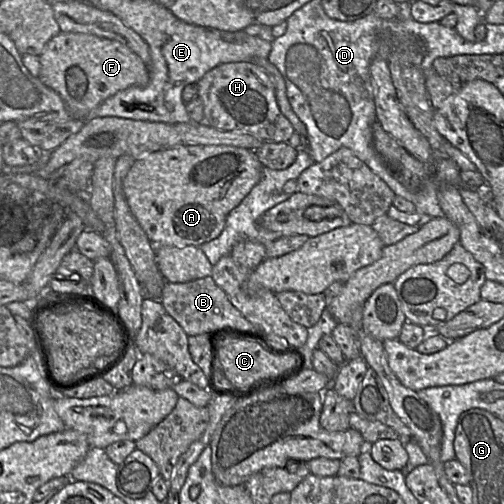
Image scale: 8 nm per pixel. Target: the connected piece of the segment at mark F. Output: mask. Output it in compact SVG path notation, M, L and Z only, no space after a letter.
M60 31L39 55L40 80L55 90L71 118L88 119L90 112L118 91L149 82L149 70L142 59L123 43L92 34Z

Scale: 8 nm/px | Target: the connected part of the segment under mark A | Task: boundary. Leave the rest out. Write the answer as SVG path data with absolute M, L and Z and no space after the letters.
M178 146L136 158L123 180L129 208L155 246L201 246L217 238L227 215L260 181L264 166L250 149Z

